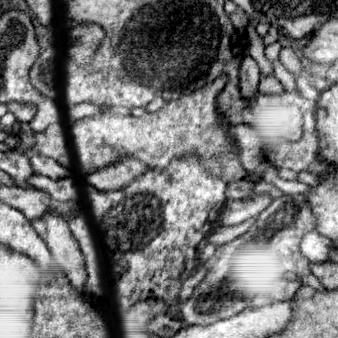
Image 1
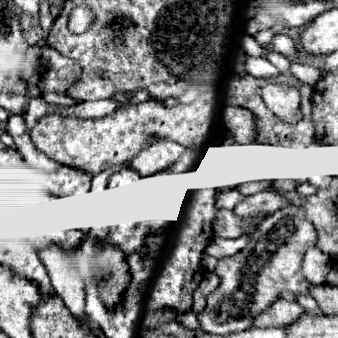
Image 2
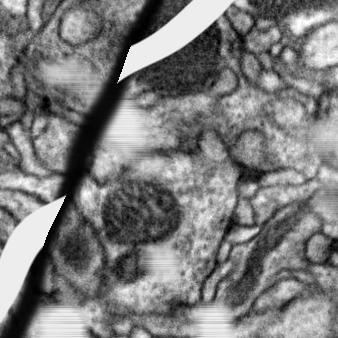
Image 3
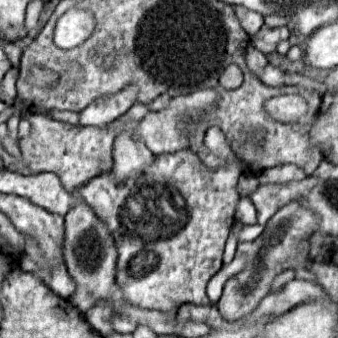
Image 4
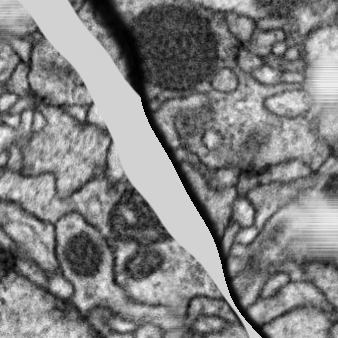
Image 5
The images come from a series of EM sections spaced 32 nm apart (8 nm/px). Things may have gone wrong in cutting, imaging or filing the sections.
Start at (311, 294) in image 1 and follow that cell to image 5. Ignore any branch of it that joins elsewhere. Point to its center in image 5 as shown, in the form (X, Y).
(299, 333)

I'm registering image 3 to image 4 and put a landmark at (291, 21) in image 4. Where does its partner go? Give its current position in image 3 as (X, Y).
(282, 22)

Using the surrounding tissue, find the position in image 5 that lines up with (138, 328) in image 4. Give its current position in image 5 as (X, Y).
(142, 326)

